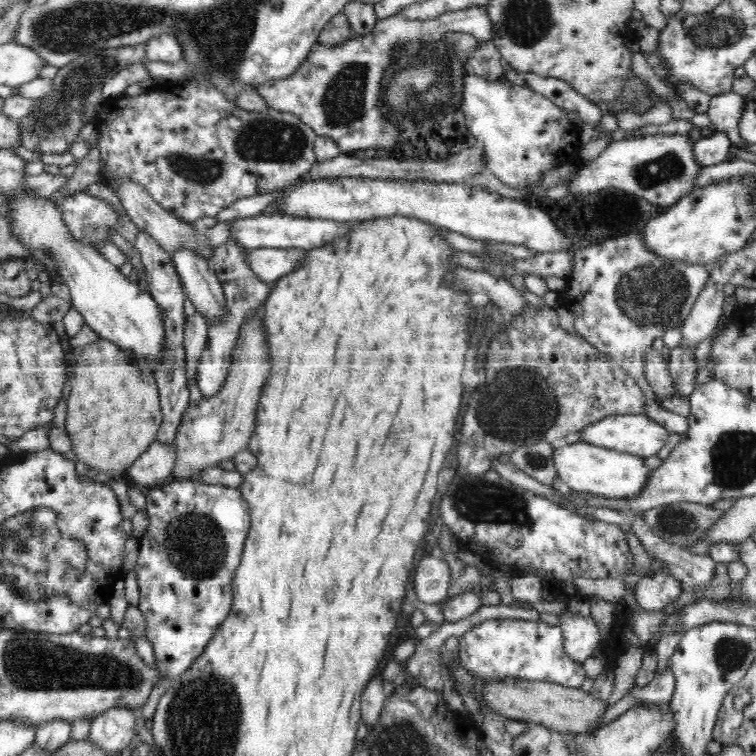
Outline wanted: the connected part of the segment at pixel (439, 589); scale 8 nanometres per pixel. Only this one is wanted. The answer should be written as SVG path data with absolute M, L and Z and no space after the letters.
M436 553L426 555L413 570L414 593L422 603L434 604L447 598L452 578L450 565Z

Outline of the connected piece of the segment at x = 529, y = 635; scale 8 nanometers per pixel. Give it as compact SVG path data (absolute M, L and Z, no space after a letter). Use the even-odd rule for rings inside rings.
M500 618L494 620L484 620L480 624L476 624L464 632L459 638L459 664L472 674L481 686L491 685L492 683L496 685L515 685L518 681L527 681L527 682L554 682L556 685L564 685L570 688L578 688L582 686L582 682L586 680L586 669L579 662L574 662L571 658L565 654L563 647L563 632L561 626L549 625L548 623L543 623L538 620L518 620L514 618Z

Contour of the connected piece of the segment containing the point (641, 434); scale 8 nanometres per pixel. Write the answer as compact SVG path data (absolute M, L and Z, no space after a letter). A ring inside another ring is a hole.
M612 415L604 417L586 425L581 432L581 440L590 445L603 447L604 449L617 450L641 457L649 457L658 454L668 441L670 432L664 425L644 415Z

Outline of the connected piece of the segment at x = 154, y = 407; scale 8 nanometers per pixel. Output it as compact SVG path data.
M100 338L95 344L82 347L74 378L67 399L67 418L62 424L72 440L72 452L82 464L96 468L110 478L122 478L122 474L149 450L152 442L156 441L157 432L164 418L154 372L134 365L132 354Z

